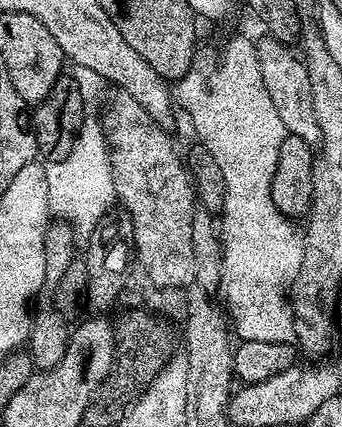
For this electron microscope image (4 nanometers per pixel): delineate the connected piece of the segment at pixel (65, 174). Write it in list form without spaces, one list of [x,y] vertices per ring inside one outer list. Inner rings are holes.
[[[83,126],[78,139],[74,142],[72,153],[68,153],[68,157],[63,159],[53,160],[46,167],[46,176],[48,177],[51,212],[62,221],[65,221],[70,215],[80,215],[81,229],[80,225],[76,225],[76,221],[69,224],[79,236],[89,236],[107,218],[106,210],[112,205],[115,206],[116,196],[114,174],[110,168],[110,148],[106,142],[106,132],[102,130],[101,126]],[[74,177],[78,177],[78,181],[82,181],[82,189],[78,189],[80,191],[78,195],[76,195],[74,187],[70,187]]]

